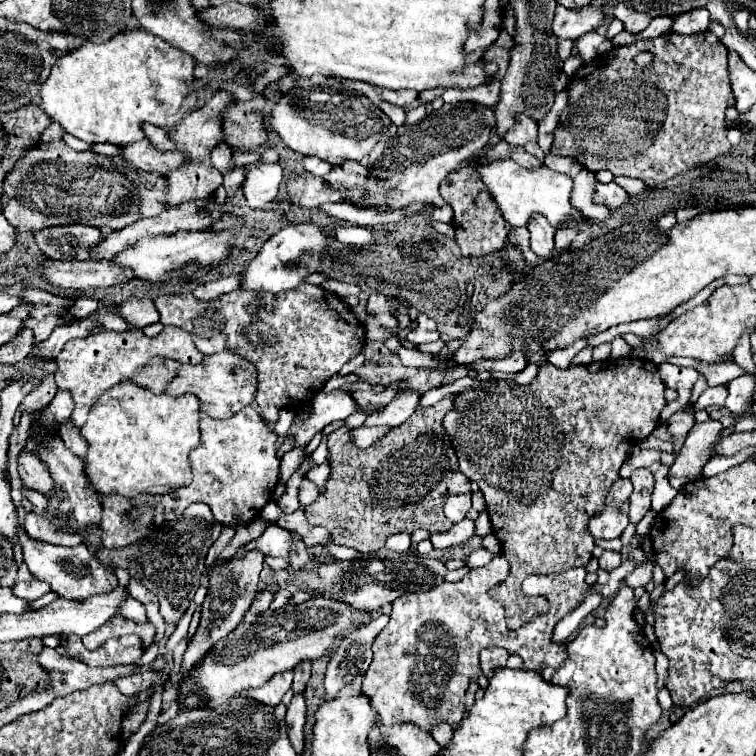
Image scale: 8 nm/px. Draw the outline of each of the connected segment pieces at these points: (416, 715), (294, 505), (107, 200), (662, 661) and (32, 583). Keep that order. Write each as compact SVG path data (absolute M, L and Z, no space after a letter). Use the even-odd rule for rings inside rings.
M496 554L488 566L472 570L458 582L444 582L428 592L404 594L394 600L390 622L374 640L374 660L364 674L362 692L372 698L372 704L386 726L412 722L428 734L432 734L434 726L444 722L458 728L466 716L464 694L470 682L476 682L482 674L480 652L484 648L502 646L510 654L518 654L524 660L526 670L558 670L568 656L568 644L552 640L554 626L592 592L598 592L602 600L614 598L624 578L634 572L634 568L636 562L628 556L622 566L610 572L606 586L586 584L584 568L574 568L562 574L528 576L523 581L523 592L550 600L550 612L534 617L530 624L518 630L506 628L504 606L488 594L490 588L502 584L510 574L510 564L502 554Z
M311 455L304 460L301 467L292 475L292 478L288 480L288 484L286 484L286 492L280 496L280 500L278 500L278 506L286 512L286 514L290 514L290 512L294 512L294 510L298 510L298 490L300 490L300 482L302 482L302 478L306 478L307 471L313 467L313 462Z
M52 140L52 142L40 142L34 148L30 148L30 152L26 152L22 160L18 160L16 168L6 174L2 202L4 202L4 216L16 230L38 232L42 228L68 226L68 224L86 224L98 228L108 226L112 230L122 230L140 218L158 216L162 210L166 210L168 208L166 192L168 192L168 180L158 172L136 170L126 162L120 162L114 168L112 158L104 154L76 152L68 148L62 140Z
M656 641L654 644L654 656L655 656L655 670L658 676L657 687L658 689L666 686L666 679L668 677L669 659L660 650L659 643Z
M22 562L16 584L14 584L12 590L14 590L16 596L22 596L24 600L38 600L40 596L50 592L50 584L46 584L44 580L38 580L36 576L32 576L26 562Z

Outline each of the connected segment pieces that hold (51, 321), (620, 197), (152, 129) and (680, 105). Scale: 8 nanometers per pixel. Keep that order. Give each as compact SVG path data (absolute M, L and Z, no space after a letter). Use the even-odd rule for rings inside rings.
M50 314L50 316L46 316L42 322L38 322L38 320L28 320L26 322L26 328L32 328L34 330L34 340L46 340L46 336L50 336L50 332L54 330L52 326L58 326L60 322L58 322L58 314Z
M608 182L608 184L598 184L596 192L594 192L594 202L596 204L604 204L608 208L622 208L628 202L628 192L618 186L616 182Z
M144 124L144 132L146 138L150 138L150 142L160 148L160 150L176 150L176 142L170 138L170 134L164 128L158 128L154 124Z
M674 32L658 38L640 40L622 48L612 48L604 56L596 56L588 66L584 64L568 84L570 102L560 114L562 128L554 134L552 154L570 156L588 170L610 170L614 176L630 176L644 180L650 188L678 176L684 170L706 164L718 156L728 154L731 143L725 134L724 112L736 104L730 88L728 72L728 48L712 34L700 32L692 36L680 36ZM640 50L654 52L654 62L648 68L638 68L634 56ZM634 116L648 120L650 126L620 126L620 118Z

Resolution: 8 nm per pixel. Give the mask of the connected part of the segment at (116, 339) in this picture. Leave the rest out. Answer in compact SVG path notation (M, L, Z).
M132 326L126 332L116 330L100 330L98 334L92 334L84 340L68 340L62 352L56 358L58 370L56 370L56 386L58 390L66 390L72 394L74 400L74 412L70 416L70 422L76 428L82 428L90 406L102 396L104 390L110 386L132 378L136 370L144 368L152 358L164 358L164 360L178 360L182 364L200 364L206 356L194 346L188 332L182 332L178 326L166 326L158 336L150 338L140 328Z

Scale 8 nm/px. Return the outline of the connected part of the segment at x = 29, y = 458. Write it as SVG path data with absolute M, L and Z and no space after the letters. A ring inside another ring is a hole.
M22 450L18 472L20 472L20 478L24 480L26 488L36 490L44 496L54 494L54 478L52 478L50 470L46 468L46 464L38 456Z

